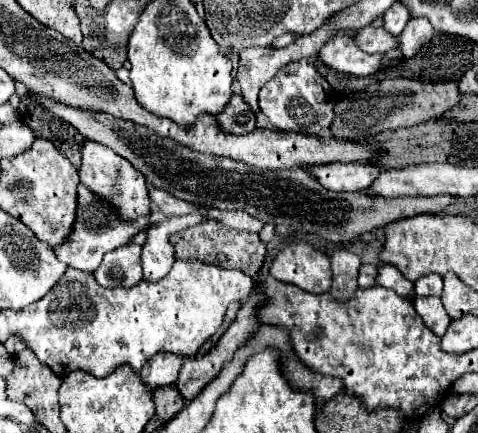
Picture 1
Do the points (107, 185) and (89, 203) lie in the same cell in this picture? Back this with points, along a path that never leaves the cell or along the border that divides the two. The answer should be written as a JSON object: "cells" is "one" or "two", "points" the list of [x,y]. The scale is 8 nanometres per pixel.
{"cells":"two","points":[[79,183],[87,185],[88,189],[91,189],[101,200],[112,204],[113,208],[117,209],[117,214],[121,217],[121,220],[128,221]]}

